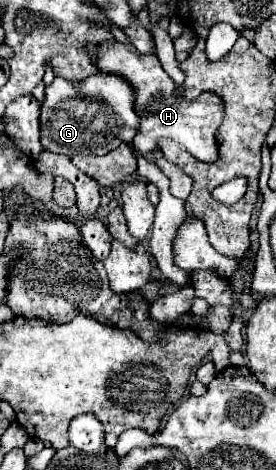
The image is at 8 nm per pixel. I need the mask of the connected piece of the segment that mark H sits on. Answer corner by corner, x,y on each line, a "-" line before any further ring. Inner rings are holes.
106,40
96,46
94,66
102,72
126,76
126,80
132,82
132,88
136,90
136,112
142,122
138,134
134,136
134,148
142,154
156,150
158,138
172,138
184,144
186,150
202,162
214,162
218,158
218,144
214,140
214,132
218,130
218,124
222,124
222,100
218,96
204,92
192,102
182,100
173,92
176,86
162,70
155,54
140,54
132,44
122,44
116,40

